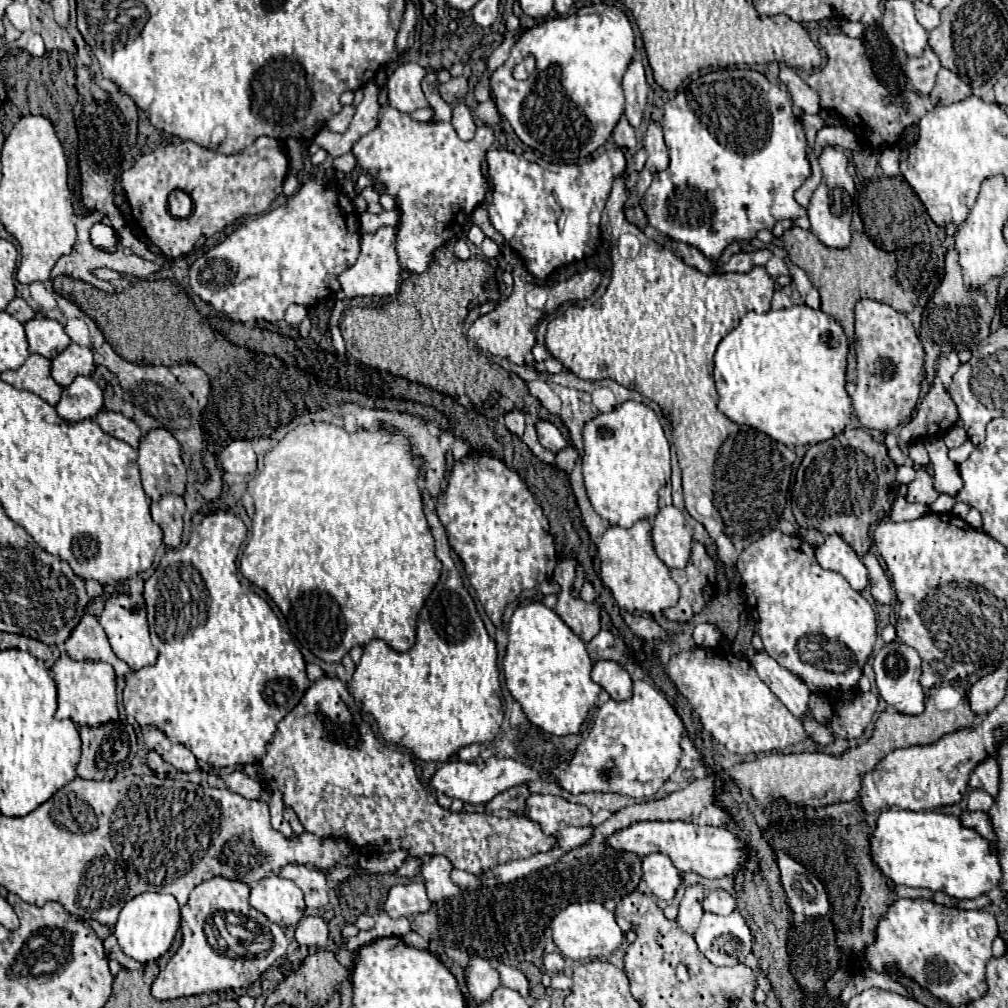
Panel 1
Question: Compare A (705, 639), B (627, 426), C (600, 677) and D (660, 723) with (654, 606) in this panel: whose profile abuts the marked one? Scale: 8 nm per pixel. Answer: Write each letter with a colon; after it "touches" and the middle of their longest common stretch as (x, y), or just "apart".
A: apart
B: touches (631, 526)
C: apart
D: apart

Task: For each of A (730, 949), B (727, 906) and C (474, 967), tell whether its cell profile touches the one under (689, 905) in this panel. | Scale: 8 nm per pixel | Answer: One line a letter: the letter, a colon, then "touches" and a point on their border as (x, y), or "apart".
A: touches (698, 923)
B: touches (703, 900)
C: apart

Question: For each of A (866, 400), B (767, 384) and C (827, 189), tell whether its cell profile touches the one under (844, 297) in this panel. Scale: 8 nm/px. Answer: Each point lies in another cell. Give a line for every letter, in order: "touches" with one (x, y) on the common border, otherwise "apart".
A: touches (891, 306)
B: touches (833, 319)
C: touches (828, 245)

